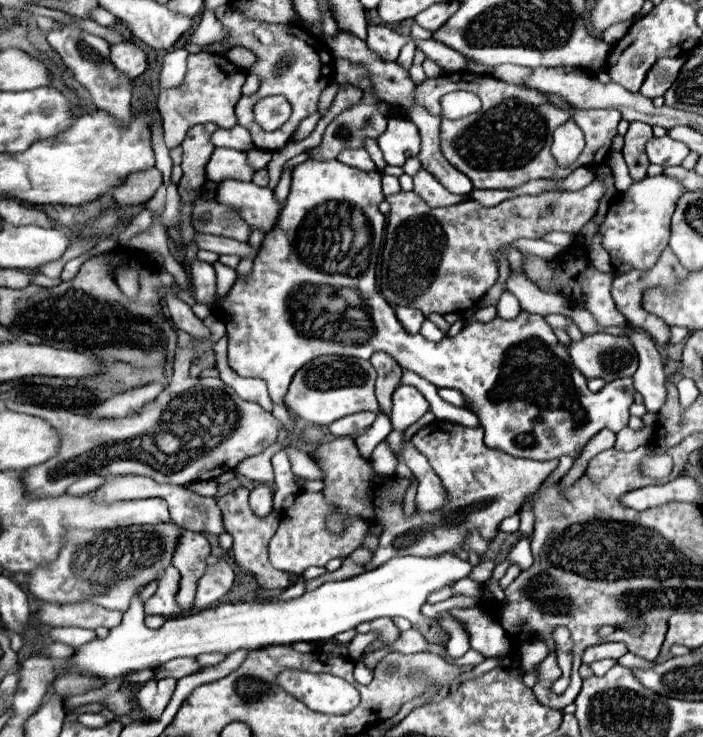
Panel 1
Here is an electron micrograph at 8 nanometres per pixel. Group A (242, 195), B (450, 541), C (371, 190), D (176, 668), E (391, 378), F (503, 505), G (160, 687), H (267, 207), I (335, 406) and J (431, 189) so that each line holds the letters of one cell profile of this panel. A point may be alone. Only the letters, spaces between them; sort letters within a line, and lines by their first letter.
A H
B F
C
D
E
G
I
J

